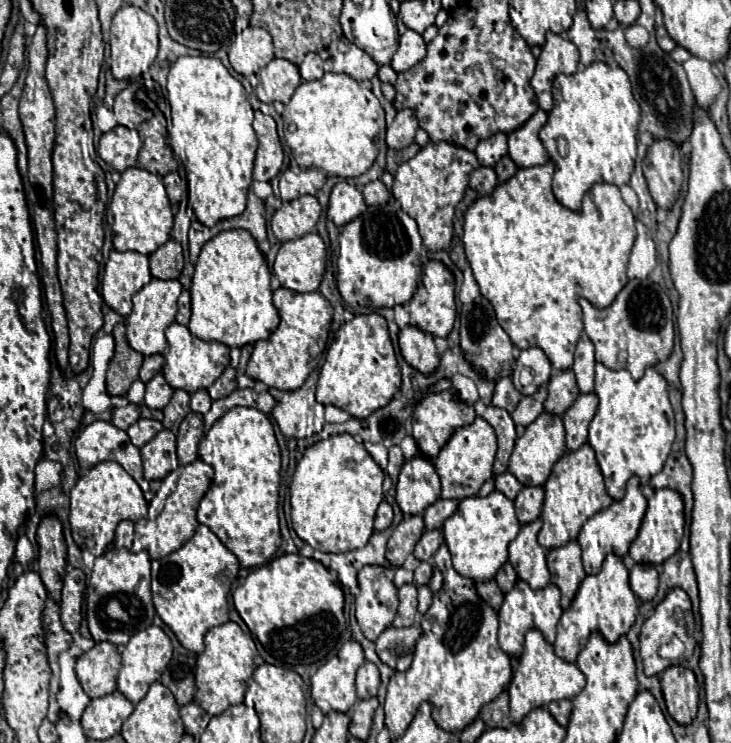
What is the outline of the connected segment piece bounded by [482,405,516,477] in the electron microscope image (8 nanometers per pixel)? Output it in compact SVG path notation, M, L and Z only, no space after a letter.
M488 405L482 417L494 427L496 437L498 437L498 453L496 453L496 463L494 463L494 477L498 477L500 473L508 469L508 459L514 449L514 441L516 441L514 421L506 409L500 409L494 405Z

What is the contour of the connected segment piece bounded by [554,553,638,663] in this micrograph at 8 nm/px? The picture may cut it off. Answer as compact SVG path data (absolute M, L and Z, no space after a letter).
M610 553L604 559L602 571L598 575L588 575L582 581L572 605L562 613L558 621L558 635L554 641L554 651L560 659L574 663L578 653L584 649L584 645L588 643L588 637L594 631L602 633L602 637L608 643L616 643L622 635L630 631L630 627L636 621L636 615L638 615L638 601L628 585L628 569L614 553Z

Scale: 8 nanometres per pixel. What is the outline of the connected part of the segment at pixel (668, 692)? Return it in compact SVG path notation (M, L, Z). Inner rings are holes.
M672 665L660 675L660 683L670 717L680 725L690 725L698 709L696 675L682 665Z

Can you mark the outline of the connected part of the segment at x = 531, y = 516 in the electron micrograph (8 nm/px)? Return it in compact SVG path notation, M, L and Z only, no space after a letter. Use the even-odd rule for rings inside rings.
M524 487L514 501L518 521L522 525L526 525L526 523L532 523L534 519L538 519L540 511L542 511L542 503L544 503L542 487Z

